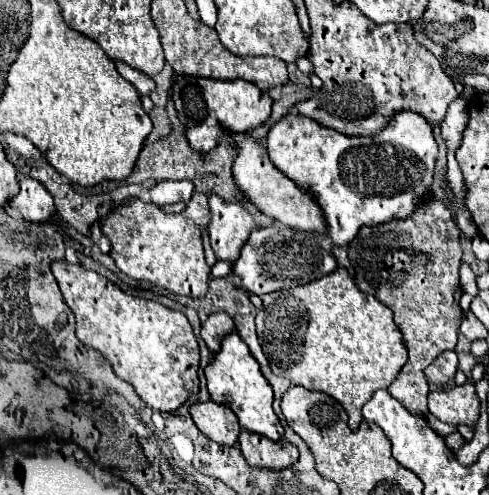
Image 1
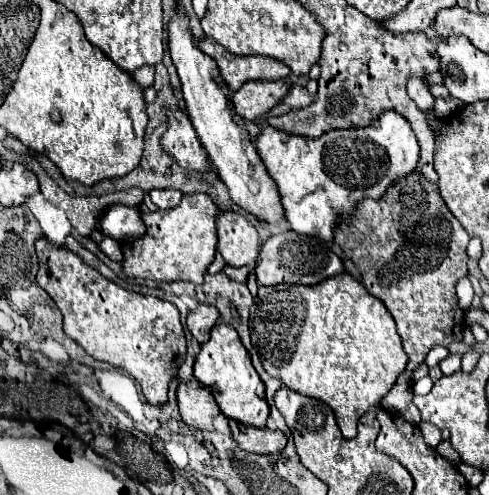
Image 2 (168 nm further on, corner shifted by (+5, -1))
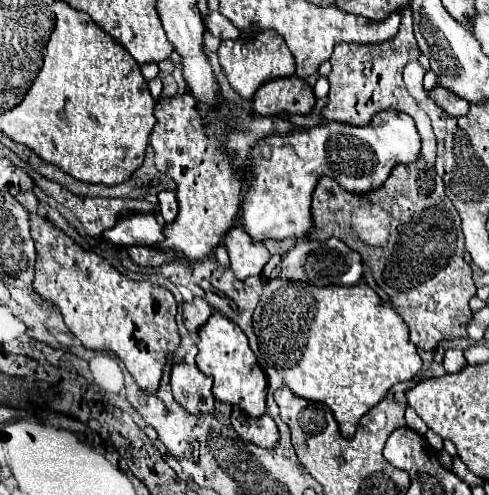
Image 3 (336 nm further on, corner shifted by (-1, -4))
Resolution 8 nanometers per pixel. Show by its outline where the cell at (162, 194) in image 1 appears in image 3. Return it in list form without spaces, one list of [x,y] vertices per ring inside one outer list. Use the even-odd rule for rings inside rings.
[[[163,190],[157,194],[159,198],[159,210],[161,210],[161,216],[163,220],[169,224],[175,220],[177,212],[179,212],[179,204],[177,204],[177,196],[173,190]]]

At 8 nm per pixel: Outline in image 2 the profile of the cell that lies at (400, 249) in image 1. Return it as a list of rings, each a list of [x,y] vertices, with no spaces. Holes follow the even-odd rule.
[[[419,171],[413,175],[397,181],[395,185],[389,187],[385,197],[379,201],[373,199],[363,199],[357,205],[357,211],[339,223],[339,229],[335,231],[335,243],[343,249],[343,253],[355,263],[355,267],[361,271],[361,283],[365,285],[367,293],[383,301],[387,305],[389,313],[393,315],[399,335],[403,339],[403,349],[409,357],[405,371],[399,375],[395,381],[393,389],[381,399],[381,405],[389,409],[393,415],[419,425],[421,415],[419,409],[413,405],[413,371],[425,361],[427,353],[435,345],[451,345],[453,341],[463,339],[463,329],[465,329],[465,313],[457,305],[457,295],[455,295],[455,283],[465,277],[467,273],[467,243],[469,235],[461,227],[461,223],[449,213],[445,201],[439,195],[437,185],[429,183]]]

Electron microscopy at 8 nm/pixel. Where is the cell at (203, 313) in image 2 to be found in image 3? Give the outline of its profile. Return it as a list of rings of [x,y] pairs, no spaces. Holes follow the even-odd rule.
[[[193,298],[193,302],[183,302],[183,324],[189,332],[197,332],[211,314],[213,308],[203,298]]]

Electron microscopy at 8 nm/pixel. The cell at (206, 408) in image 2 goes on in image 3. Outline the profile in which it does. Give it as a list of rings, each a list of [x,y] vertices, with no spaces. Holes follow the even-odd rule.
[[[177,362],[171,370],[171,390],[175,400],[189,412],[213,412],[213,380],[199,372],[197,364]]]

